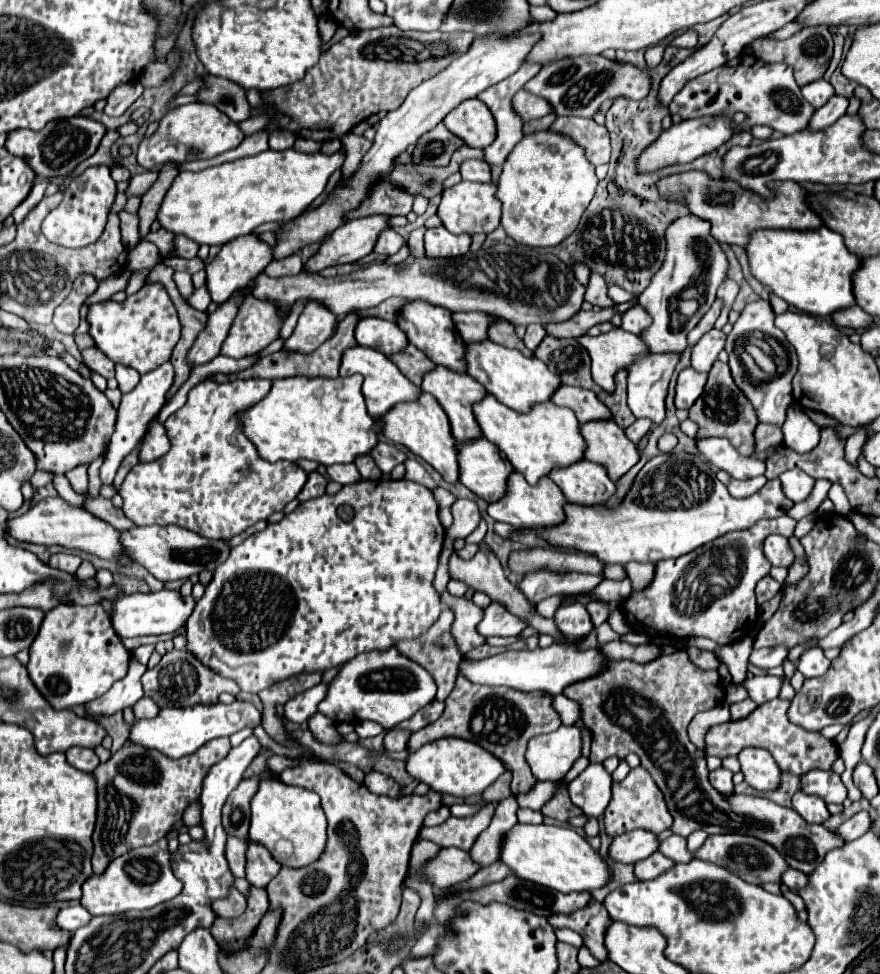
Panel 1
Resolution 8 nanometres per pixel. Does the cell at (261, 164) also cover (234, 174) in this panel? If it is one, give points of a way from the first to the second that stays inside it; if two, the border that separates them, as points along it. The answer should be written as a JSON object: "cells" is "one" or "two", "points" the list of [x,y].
{"cells":"one","points":[[251,176]]}

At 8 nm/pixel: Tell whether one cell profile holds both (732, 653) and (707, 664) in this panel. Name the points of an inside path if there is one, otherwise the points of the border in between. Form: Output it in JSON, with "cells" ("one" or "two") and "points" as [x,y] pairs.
{"cells":"two","points":[[688,644],[699,647],[700,649],[713,651],[717,659]]}

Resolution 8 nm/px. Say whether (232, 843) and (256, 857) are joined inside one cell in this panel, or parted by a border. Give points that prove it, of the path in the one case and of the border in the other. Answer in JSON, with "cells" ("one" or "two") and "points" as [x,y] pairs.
{"cells":"two","points":[[246,877],[245,866],[246,851],[248,851],[248,841]]}

